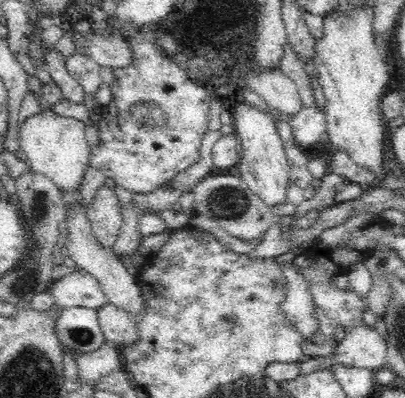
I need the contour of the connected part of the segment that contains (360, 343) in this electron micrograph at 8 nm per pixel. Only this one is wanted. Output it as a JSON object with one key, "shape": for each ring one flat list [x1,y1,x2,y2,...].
{"shape":[[367,325,353,327,346,332,333,354,335,363,347,367,367,368,376,371,386,366,388,342,375,328]]}

